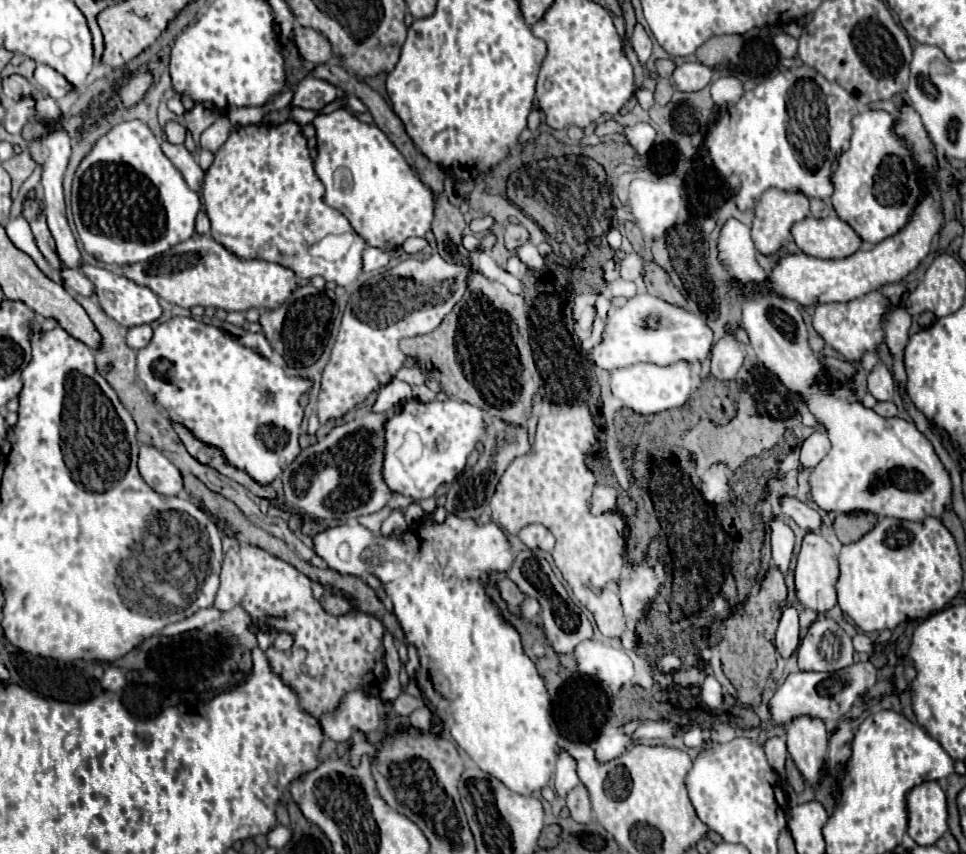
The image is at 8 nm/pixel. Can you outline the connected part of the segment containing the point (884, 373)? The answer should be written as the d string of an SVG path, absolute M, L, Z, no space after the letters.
M878 364L870 374L868 374L868 392L878 400L878 402L892 402L896 388L894 388L894 378L886 364Z

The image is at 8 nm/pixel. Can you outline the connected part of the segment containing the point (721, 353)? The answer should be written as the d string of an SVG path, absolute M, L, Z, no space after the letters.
M726 334L722 340L718 340L712 346L710 352L710 360L712 360L712 374L720 380L734 380L736 372L742 366L744 360L744 352L740 350L740 344L736 342L734 336Z

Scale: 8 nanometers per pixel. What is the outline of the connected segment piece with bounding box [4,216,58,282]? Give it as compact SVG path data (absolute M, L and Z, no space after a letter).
M16 216L16 218L8 220L8 224L6 224L4 228L6 228L6 234L8 234L8 238L12 240L12 244L14 244L18 250L26 252L26 254L36 262L36 266L38 266L50 280L56 282L56 280L58 280L58 274L50 268L50 264L44 260L42 252L40 252L38 246L34 244L34 236L32 236L32 230L30 230L28 222L26 222L22 216Z

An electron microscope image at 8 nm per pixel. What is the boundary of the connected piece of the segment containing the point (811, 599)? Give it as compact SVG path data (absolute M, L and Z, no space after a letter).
M808 532L804 536L794 576L796 576L796 596L806 608L812 608L814 612L824 614L838 604L836 580L840 576L840 562L838 562L838 554L834 552L834 548L828 544L824 536L816 532Z

